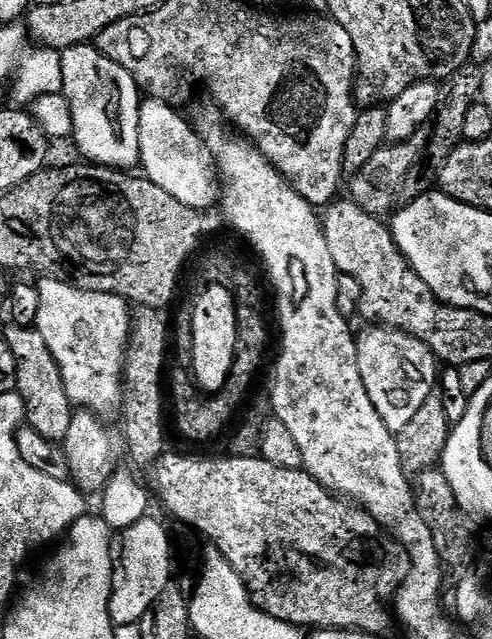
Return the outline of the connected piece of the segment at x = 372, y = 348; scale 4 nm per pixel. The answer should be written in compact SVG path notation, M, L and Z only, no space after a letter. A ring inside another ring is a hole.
M370 326L363 336L357 337L358 370L372 400L372 406L380 414L380 418L388 425L390 431L397 434L416 418L416 414L431 399L439 379L440 364L434 351L420 338L395 328Z

